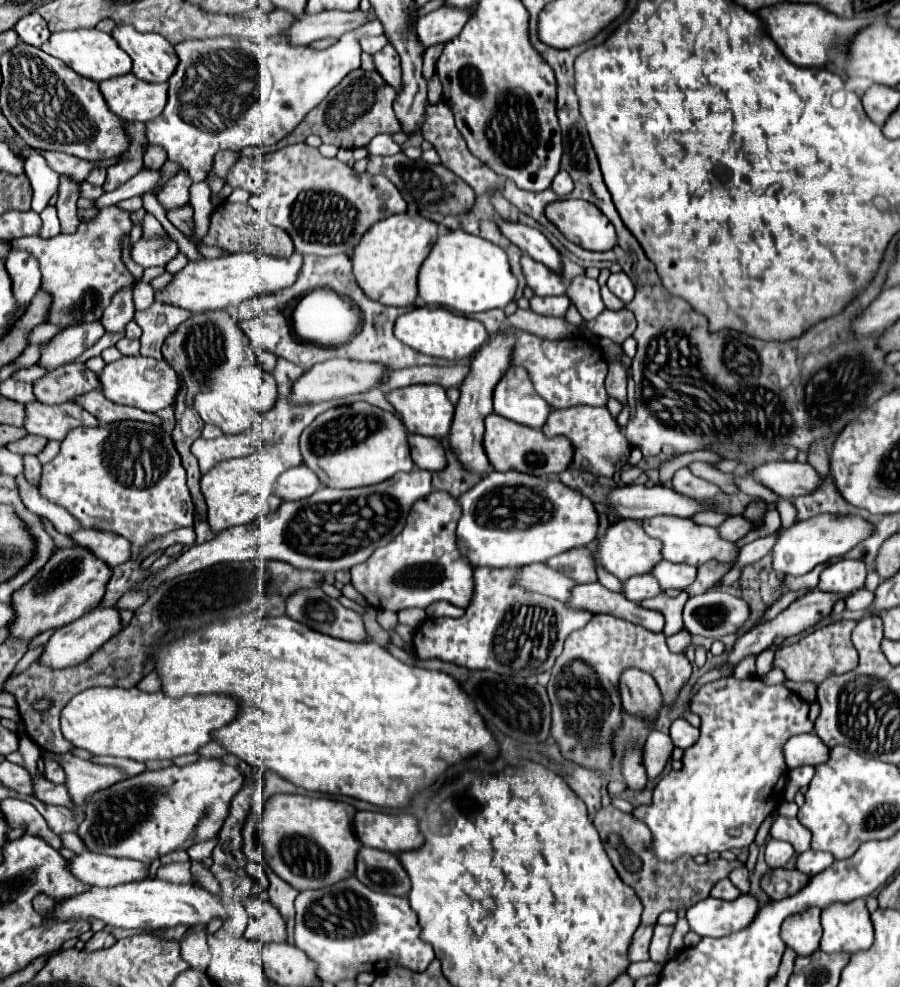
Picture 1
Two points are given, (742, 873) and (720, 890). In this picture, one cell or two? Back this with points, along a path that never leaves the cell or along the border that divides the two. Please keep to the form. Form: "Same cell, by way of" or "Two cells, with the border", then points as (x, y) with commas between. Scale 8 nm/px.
Two cells, with the border (729, 878), (733, 881), (733, 884), (737, 886), (739, 890), (741, 890), (741, 894)

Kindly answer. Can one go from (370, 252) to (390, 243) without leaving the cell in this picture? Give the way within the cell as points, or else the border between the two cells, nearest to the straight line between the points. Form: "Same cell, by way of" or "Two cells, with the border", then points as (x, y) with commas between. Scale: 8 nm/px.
Same cell, by way of (379, 247)

